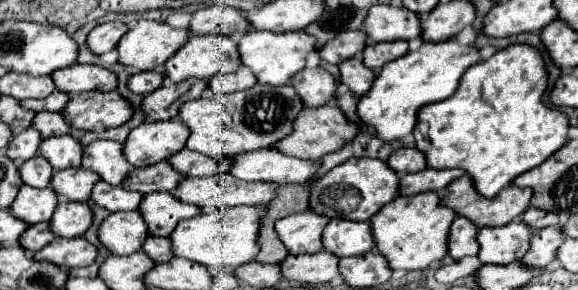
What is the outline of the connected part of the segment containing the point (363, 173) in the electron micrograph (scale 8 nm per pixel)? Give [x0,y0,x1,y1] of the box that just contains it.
[310,158,398,222]

